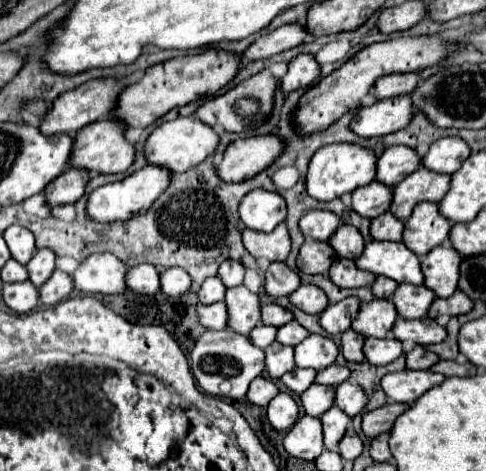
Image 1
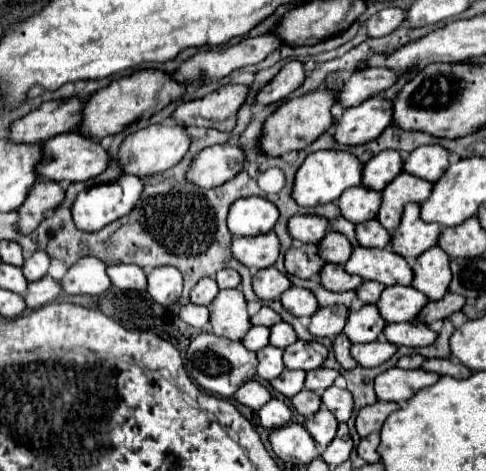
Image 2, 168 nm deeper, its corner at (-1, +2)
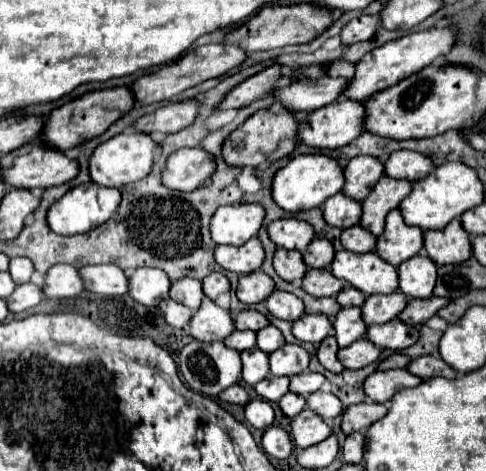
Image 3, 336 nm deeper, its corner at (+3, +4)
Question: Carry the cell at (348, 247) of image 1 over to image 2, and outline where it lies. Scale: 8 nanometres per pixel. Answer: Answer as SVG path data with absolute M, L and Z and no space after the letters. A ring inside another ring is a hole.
M330 230L322 238L318 248L320 248L320 256L326 262L334 262L334 264L346 264L346 260L350 258L350 252L352 252L350 240L344 234L334 232L334 230Z

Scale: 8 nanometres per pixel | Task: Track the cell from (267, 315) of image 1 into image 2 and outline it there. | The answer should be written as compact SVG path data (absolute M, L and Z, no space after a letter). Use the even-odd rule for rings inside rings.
M262 306L260 312L256 316L252 316L252 324L262 324L262 326L274 326L276 322L280 322L282 318L268 306Z

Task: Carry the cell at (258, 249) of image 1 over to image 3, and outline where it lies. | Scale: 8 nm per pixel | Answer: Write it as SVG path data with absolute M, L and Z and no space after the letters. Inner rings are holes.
M250 238L242 246L216 246L214 260L228 272L250 274L262 266L264 248L258 238Z

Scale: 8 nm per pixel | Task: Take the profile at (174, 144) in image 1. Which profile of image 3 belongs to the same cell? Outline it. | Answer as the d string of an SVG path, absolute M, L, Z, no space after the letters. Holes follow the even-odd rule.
M132 130L116 134L114 138L96 146L96 150L92 152L92 156L88 160L90 180L100 186L108 186L108 188L122 188L126 184L138 182L140 178L148 176L148 172L152 168L152 158L154 158L156 146L158 144L152 142L148 134L140 134L140 132L132 132Z

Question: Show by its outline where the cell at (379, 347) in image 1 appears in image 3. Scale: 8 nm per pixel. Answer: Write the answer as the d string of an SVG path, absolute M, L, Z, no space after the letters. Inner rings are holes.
M366 338L352 342L350 346L338 350L338 360L348 370L360 370L372 362L376 362L380 356L380 348L370 344Z

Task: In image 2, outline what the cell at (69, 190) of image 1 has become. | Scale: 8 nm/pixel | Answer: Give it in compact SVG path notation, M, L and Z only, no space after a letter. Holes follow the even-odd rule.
M38 180L26 202L18 208L20 212L20 220L18 220L18 230L20 232L32 232L38 224L40 224L40 216L48 210L58 208L58 204L62 204L66 196L66 190L60 184L54 184L54 180Z

